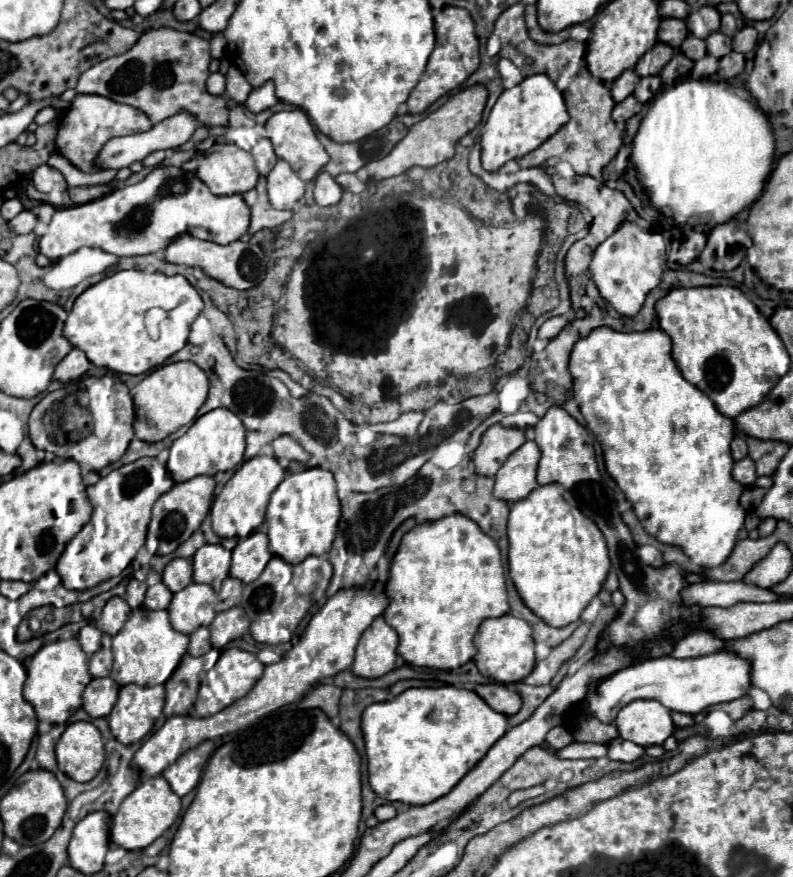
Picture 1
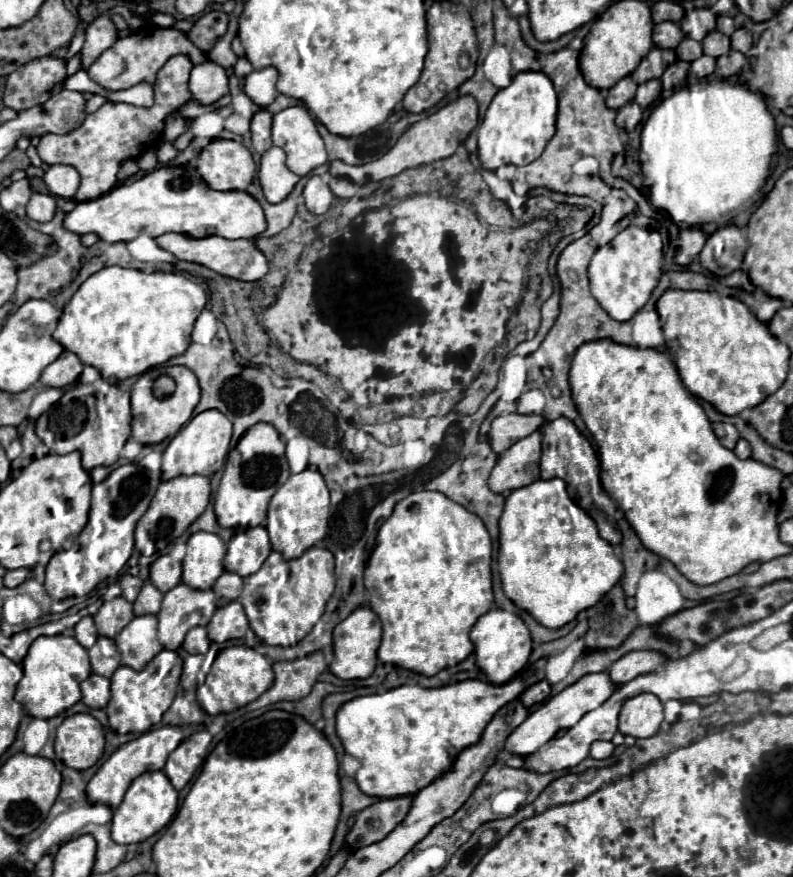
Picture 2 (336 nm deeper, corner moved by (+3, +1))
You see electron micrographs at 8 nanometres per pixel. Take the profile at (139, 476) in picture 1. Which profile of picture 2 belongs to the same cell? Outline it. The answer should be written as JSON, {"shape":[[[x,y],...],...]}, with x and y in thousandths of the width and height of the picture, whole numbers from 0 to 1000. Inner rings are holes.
{"shape":[[[160,528],[148,532],[132,548],[117,553],[110,599],[95,615],[92,624],[69,631],[59,644],[57,672],[67,678],[67,683],[77,685],[84,681],[105,681],[130,660],[148,658],[168,631],[170,599],[185,583],[198,560],[198,551],[201,548],[190,546],[185,535],[173,528]]]}

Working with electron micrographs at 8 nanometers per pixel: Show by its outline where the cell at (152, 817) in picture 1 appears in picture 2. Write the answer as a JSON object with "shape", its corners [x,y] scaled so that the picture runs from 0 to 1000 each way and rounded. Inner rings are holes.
{"shape":[[[206,879],[180,881],[165,893],[153,918],[145,922],[140,954],[142,954],[142,959],[148,959],[153,964],[178,961],[178,959],[188,957],[190,952],[201,950],[218,934],[218,929],[223,927],[223,920],[226,920],[226,906],[223,906],[221,897],[213,893],[213,888],[208,888],[208,881]]]}

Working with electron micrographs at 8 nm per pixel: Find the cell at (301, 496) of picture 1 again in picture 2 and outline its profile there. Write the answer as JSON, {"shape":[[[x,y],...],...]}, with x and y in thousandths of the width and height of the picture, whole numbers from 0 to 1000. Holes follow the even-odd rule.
{"shape":[[[385,535],[367,542],[344,564],[337,583],[337,605],[344,628],[354,631],[359,640],[380,635],[390,624],[412,610],[417,590],[416,560],[400,535]]]}

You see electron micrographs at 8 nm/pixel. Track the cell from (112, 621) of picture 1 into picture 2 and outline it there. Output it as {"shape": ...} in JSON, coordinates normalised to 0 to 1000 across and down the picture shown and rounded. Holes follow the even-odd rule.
{"shape":[[[145,681],[142,685],[132,685],[117,706],[120,706],[122,722],[127,726],[140,729],[170,706],[170,699],[163,685],[158,685],[155,681]]]}

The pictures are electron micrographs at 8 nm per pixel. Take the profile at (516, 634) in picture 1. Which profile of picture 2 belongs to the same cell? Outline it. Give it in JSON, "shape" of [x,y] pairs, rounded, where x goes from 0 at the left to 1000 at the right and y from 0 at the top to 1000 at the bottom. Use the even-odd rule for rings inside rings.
{"shape":[[[619,694],[617,699],[612,699],[596,713],[596,717],[594,717],[594,731],[599,735],[602,761],[624,781],[644,777],[665,758],[667,747],[670,747],[670,738],[672,738],[667,717],[657,708],[657,704],[652,704],[649,699],[634,697],[634,694]]]}

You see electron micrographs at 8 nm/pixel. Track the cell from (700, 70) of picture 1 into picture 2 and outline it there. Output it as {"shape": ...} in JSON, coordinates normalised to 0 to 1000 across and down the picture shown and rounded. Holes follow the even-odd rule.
{"shape":[[[887,63],[887,65],[881,65],[881,67],[876,67],[876,70],[871,72],[869,86],[871,86],[871,88],[879,88],[879,90],[887,90],[887,88],[897,86],[899,81],[902,81],[902,67]]]}

